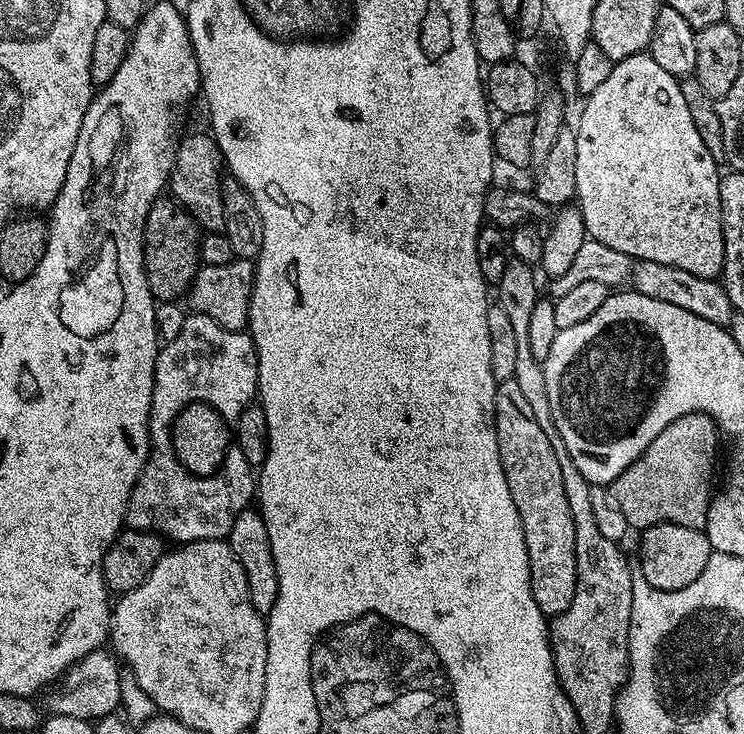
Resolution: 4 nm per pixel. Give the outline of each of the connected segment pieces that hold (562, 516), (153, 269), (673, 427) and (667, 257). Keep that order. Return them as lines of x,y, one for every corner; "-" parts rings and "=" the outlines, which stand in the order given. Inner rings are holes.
515,378
499,381
496,385
496,437
506,486
510,486
510,498
514,498
518,518
522,518
534,602
538,602
538,610
542,610
545,617
558,617
568,609
570,602
574,602
574,518
570,518
566,490
562,490
562,468
558,466
554,446
550,446
546,430
538,426
534,409
=
171,198
155,200
146,214
144,223
144,273
148,279
148,285
153,297
157,301
176,300
187,293
192,279
198,271
198,257
200,255
200,244
202,239
201,229
195,220
183,210
178,210
178,205
=
682,414
682,418
674,418
646,450
614,482
607,485
606,491
611,499
611,504
622,512
629,529
645,530
662,523
673,523
676,526
694,527
704,529
708,517
708,507
714,495
712,488
712,475
716,472
716,447
722,441
721,433
716,423
706,414
=
647,51
634,54
625,60
613,63
610,78
598,86
598,90
587,93
584,113
580,116
580,124
575,125
578,142
578,166
576,167
575,203
584,219
585,233
598,242
606,242
606,246
614,246
614,250
622,250
622,254
632,257
633,261
649,260
662,262
662,266
678,266
678,270
686,270
689,274
698,274
698,278
717,279
724,271
724,231
722,230
722,206
720,205
720,177
718,161
702,146
702,138
694,127
694,118
690,118
690,110
686,107
686,98
682,98
681,81
671,76

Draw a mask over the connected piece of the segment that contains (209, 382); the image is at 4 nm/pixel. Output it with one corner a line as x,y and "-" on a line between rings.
188,314
176,337
169,344
167,341
156,355
154,394
148,419
148,461
132,487
124,522
129,529
155,532
161,538
176,540
172,542
177,545
227,538
238,514
249,511
251,504
248,503
254,500
254,476
248,473
250,466
240,448
229,447
224,461
211,476
194,476
176,461
172,449
174,422
158,432
158,390
196,390
198,384
216,390
224,388
224,404
218,404
214,398
208,404
218,410
223,420
237,420
244,407
258,396
258,358
251,335
247,331
231,332
210,318

